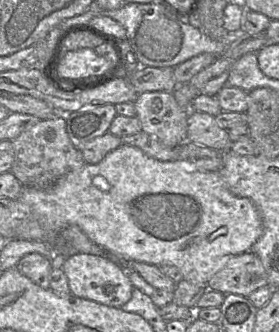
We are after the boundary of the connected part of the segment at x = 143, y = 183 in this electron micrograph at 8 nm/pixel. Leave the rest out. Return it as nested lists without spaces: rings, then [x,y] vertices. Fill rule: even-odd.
[[[122,144],[118,148],[107,153],[99,163],[85,163],[79,169],[75,169],[61,176],[53,186],[47,189],[23,187],[18,199],[29,207],[31,215],[24,219],[16,219],[17,239],[43,241],[53,247],[53,242],[58,242],[58,238],[56,240],[56,236],[61,230],[70,225],[76,225],[92,242],[103,248],[108,253],[108,257],[110,259],[116,261],[118,264],[126,261],[138,261],[157,266],[161,264],[173,265],[180,270],[183,280],[187,280],[201,286],[206,286],[211,277],[218,272],[231,257],[250,251],[263,232],[263,225],[257,207],[250,199],[235,196],[228,189],[226,183],[218,172],[199,169],[193,164],[180,159],[160,161],[148,156],[140,148],[127,144]],[[96,176],[102,176],[105,178],[109,184],[108,190],[101,190],[94,184],[93,180]]]

